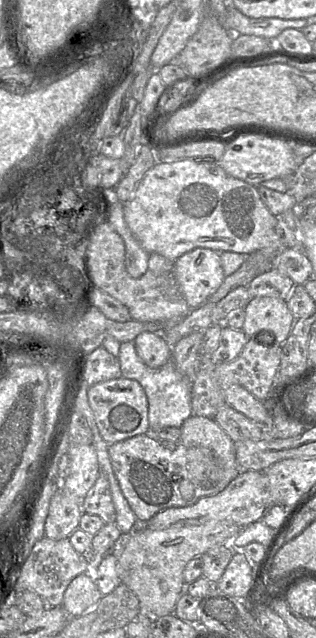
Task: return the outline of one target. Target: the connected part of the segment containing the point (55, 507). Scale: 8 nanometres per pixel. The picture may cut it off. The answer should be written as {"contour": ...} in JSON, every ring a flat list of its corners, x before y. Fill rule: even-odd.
{"contour":[[59,488,50,500,45,520,45,537,52,540,68,538,79,527,83,514,81,501,82,499]]}

